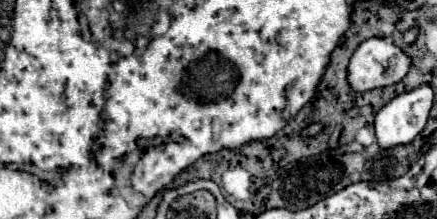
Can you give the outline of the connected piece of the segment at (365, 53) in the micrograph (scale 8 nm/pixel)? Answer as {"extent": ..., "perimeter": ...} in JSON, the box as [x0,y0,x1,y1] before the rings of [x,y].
{"extent":[347,38,411,92],"perimeter":[[[369,38],[359,44],[347,66],[347,82],[355,92],[399,82],[411,66],[411,60],[395,44],[383,38]]]}

